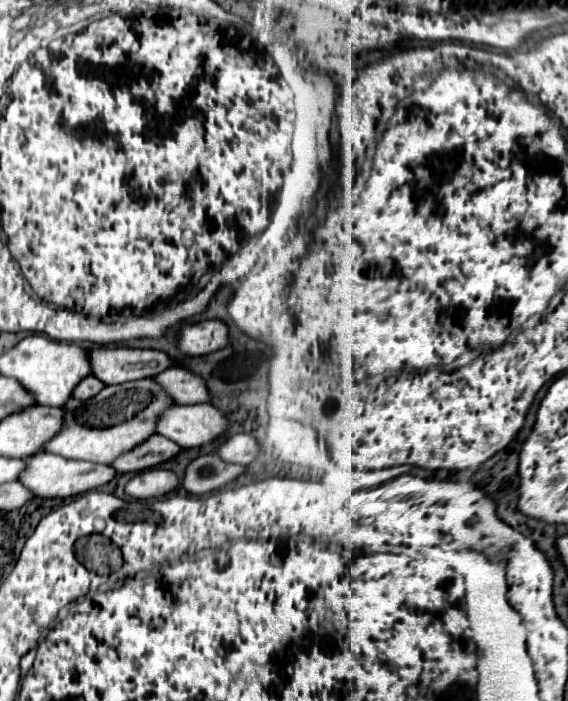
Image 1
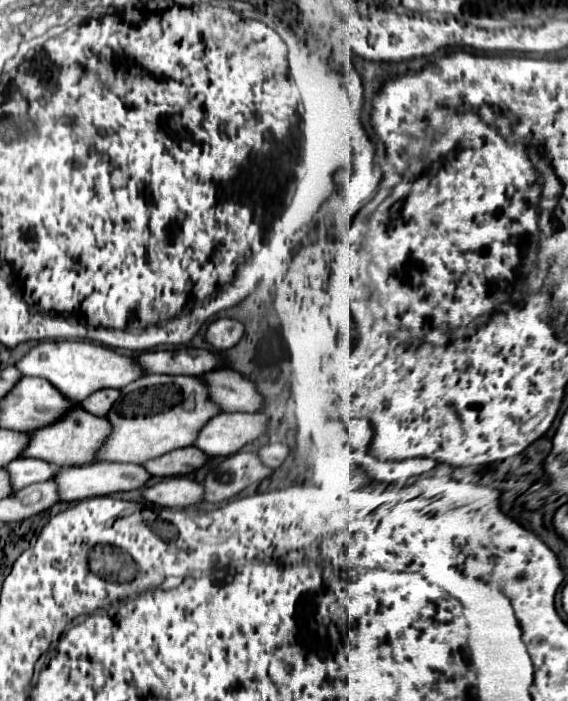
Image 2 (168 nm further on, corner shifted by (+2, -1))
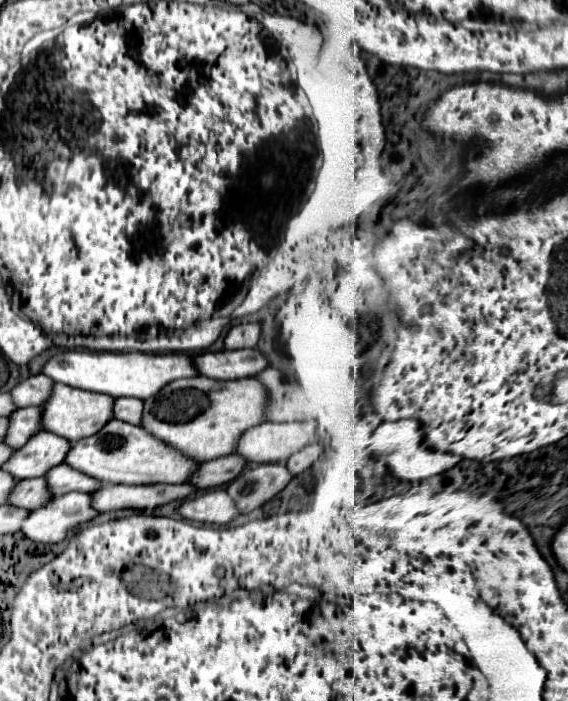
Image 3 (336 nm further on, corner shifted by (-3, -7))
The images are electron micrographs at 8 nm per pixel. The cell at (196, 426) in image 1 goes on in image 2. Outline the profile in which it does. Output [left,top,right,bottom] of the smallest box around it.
[195,412,269,456]

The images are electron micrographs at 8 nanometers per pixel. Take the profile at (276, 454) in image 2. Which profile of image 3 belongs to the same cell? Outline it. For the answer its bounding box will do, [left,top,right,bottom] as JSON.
[286,444,320,476]

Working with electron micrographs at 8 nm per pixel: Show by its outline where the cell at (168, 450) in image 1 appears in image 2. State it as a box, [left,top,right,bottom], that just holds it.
[145,446,209,478]

